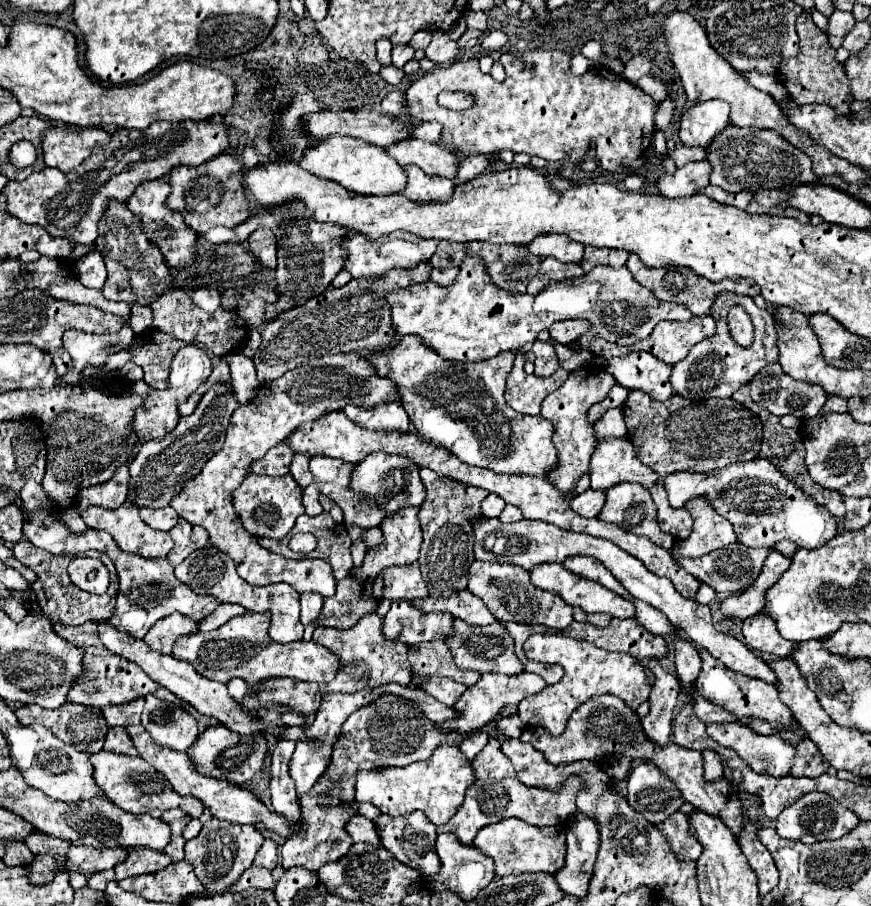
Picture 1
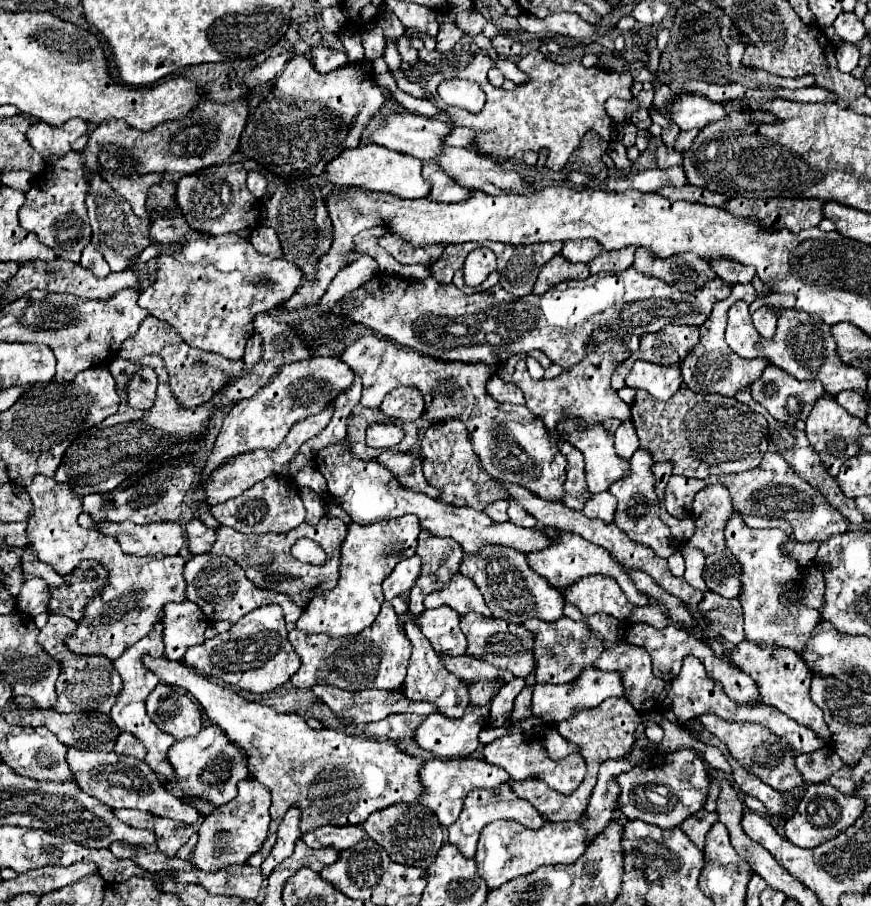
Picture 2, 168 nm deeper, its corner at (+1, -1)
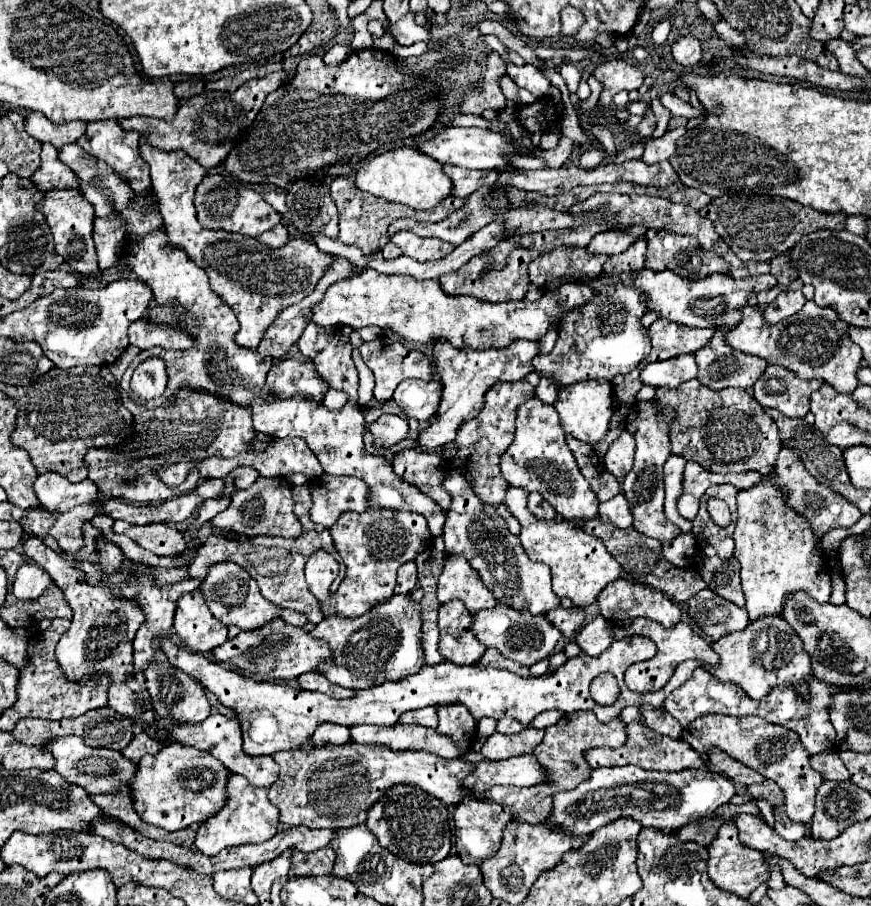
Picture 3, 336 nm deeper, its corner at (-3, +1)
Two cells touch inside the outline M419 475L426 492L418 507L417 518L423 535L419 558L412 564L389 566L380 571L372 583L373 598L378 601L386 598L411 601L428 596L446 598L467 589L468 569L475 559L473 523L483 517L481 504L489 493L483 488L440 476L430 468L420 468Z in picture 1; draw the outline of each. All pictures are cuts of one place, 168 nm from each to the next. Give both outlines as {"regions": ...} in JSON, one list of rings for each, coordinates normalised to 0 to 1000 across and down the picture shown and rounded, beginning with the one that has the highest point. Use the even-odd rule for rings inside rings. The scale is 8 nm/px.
{"regions":[[[[482,517],[482,529],[488,538],[489,549],[480,560],[480,574],[486,591],[486,598],[481,610],[481,626],[486,640],[494,652],[493,658],[499,659],[517,659],[526,651],[536,650],[537,646],[537,628],[544,620],[544,588],[543,577],[555,571],[552,565],[552,556],[561,545],[555,539],[538,536],[525,530],[517,530],[510,525],[505,525],[502,521],[497,521],[494,517]]],[[[480,619],[462,625],[447,625],[442,629],[437,629],[428,640],[427,653],[428,660],[432,660],[434,663],[443,660],[450,663],[472,663],[480,660],[491,660],[494,656],[488,640],[486,640]]]]}

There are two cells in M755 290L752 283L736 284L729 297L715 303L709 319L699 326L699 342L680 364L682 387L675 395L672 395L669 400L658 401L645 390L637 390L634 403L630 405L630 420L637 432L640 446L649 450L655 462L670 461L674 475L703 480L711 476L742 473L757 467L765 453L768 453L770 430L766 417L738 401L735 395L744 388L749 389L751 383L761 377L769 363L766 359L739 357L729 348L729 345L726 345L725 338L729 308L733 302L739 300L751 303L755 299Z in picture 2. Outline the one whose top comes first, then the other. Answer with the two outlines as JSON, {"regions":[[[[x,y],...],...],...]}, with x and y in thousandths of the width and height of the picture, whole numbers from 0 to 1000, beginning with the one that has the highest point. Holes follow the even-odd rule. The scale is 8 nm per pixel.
{"regions":[[[[863,312],[845,313],[839,320],[839,326],[830,332],[824,332],[819,338],[814,352],[803,360],[804,374],[793,390],[782,400],[783,426],[786,426],[796,434],[800,435],[828,435],[832,438],[842,438],[850,430],[861,428],[862,423],[868,421],[876,408],[882,405],[879,396],[854,396],[834,381],[834,359],[836,354],[836,343],[842,333],[858,332],[862,334],[867,330],[867,317]]],[[[783,426],[768,442],[755,443],[741,430],[731,430],[728,445],[723,448],[723,464],[731,477],[735,492],[745,497],[752,510],[769,509],[774,524],[807,530],[816,525],[852,522],[869,515],[878,500],[882,500],[884,475],[879,460],[847,443],[844,437],[800,435]]]]}

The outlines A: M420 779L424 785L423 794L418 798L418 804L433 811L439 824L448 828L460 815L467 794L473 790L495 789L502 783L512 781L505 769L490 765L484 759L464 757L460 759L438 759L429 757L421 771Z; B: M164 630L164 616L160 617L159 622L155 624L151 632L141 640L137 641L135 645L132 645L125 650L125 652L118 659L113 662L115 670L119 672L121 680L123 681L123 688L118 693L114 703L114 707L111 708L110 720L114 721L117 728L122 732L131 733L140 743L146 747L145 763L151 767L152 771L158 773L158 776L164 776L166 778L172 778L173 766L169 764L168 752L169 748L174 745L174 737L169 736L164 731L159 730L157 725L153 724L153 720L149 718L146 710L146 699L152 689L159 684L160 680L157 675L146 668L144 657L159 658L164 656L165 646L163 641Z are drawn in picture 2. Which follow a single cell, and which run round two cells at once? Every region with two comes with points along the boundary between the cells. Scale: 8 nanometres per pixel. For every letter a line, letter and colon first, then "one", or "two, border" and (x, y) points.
A: one
B: one

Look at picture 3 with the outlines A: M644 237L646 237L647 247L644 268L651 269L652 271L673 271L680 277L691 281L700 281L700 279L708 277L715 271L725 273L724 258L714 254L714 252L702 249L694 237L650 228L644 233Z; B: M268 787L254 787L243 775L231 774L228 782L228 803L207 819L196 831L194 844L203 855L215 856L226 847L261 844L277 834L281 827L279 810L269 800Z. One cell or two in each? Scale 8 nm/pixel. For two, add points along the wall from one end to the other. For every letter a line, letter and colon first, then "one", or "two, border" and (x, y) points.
A: one
B: one

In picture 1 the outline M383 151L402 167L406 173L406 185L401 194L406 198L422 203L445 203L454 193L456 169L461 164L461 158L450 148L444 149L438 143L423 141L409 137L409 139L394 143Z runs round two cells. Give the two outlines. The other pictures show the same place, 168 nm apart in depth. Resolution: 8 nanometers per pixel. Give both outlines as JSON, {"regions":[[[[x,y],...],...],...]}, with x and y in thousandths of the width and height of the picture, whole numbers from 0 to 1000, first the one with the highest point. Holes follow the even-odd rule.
{"regions":[[[[473,151],[440,163],[440,167],[452,174],[460,184],[479,183],[491,193],[509,196],[521,198],[524,187],[529,181],[528,172],[517,163],[510,164],[503,158]]],[[[467,182],[462,184],[466,191],[466,204],[460,209],[460,214],[466,219],[485,224],[511,224],[521,213],[520,198],[507,194],[491,193],[479,183]]]]}

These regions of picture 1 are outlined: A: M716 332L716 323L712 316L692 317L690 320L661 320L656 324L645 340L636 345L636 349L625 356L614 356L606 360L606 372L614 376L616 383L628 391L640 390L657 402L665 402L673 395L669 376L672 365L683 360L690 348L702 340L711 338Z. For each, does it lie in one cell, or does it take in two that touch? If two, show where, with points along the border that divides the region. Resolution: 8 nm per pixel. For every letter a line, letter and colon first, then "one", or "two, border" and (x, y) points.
A: two, border (636, 349), (649, 351), (661, 361), (671, 365)

